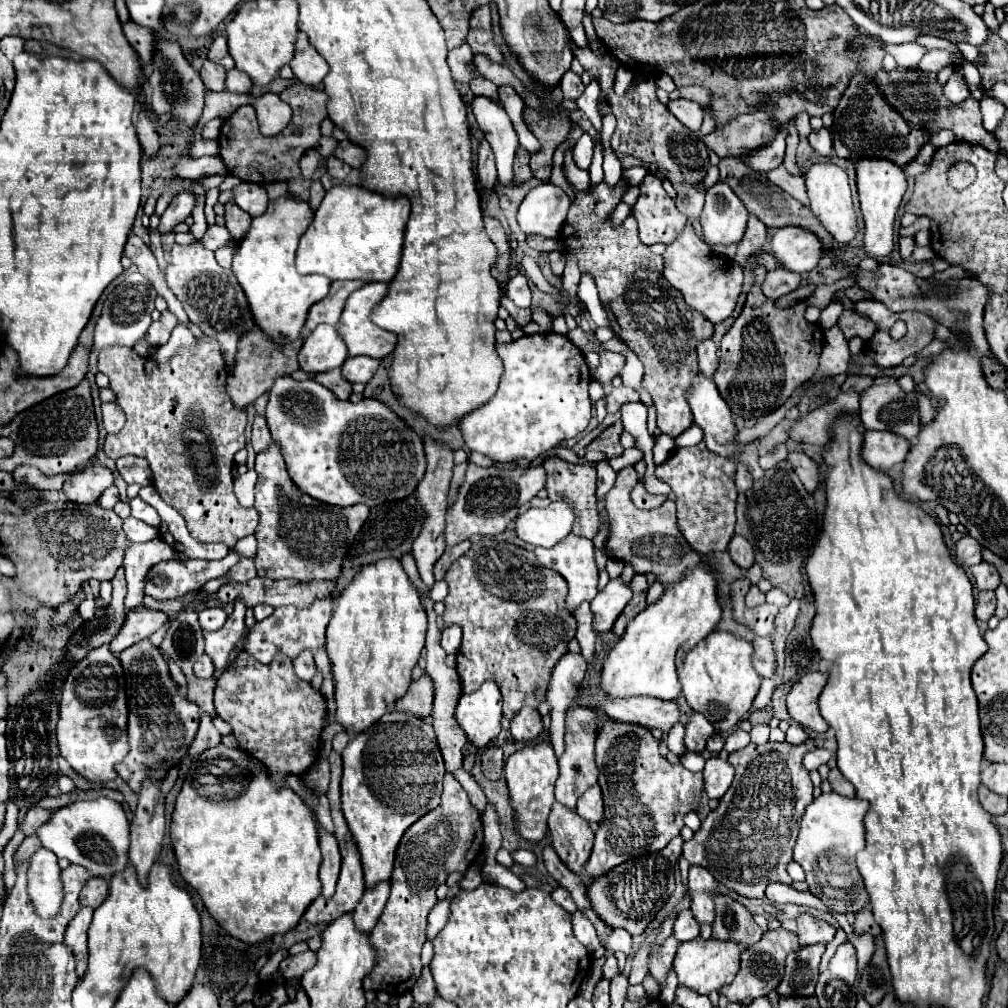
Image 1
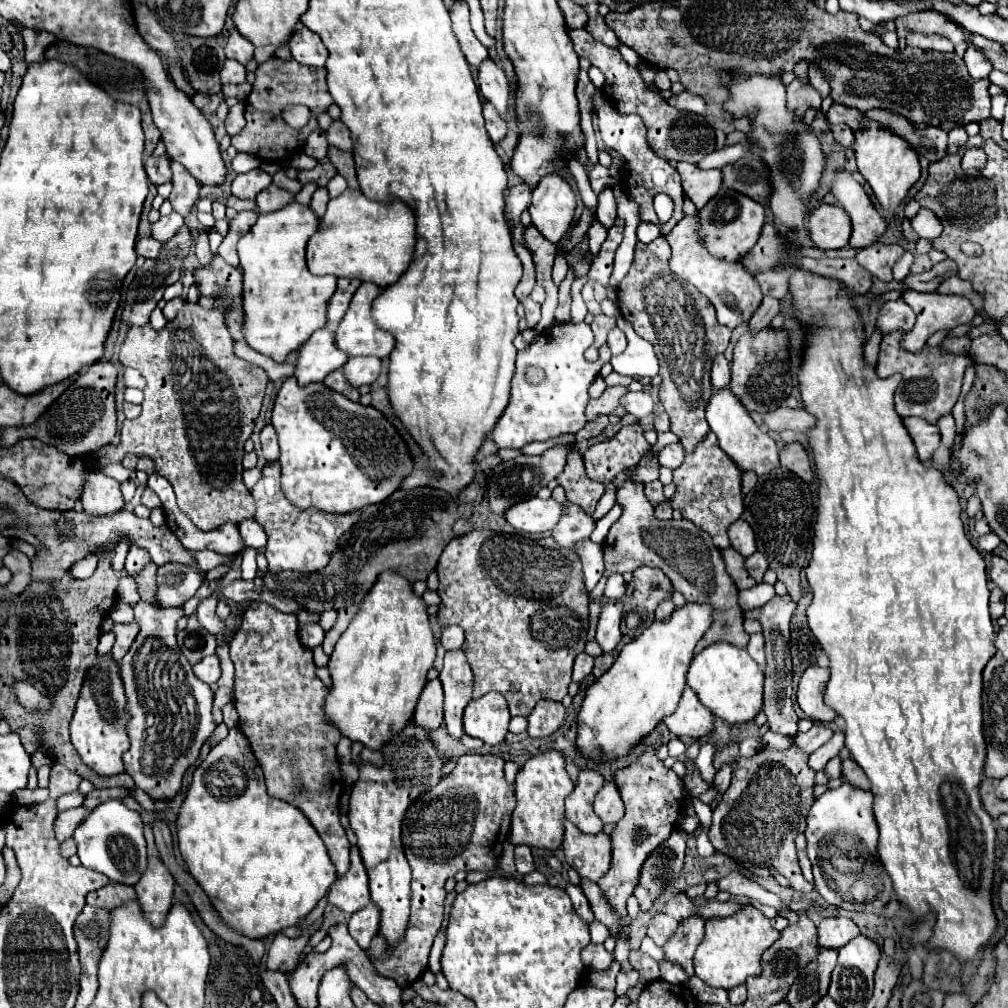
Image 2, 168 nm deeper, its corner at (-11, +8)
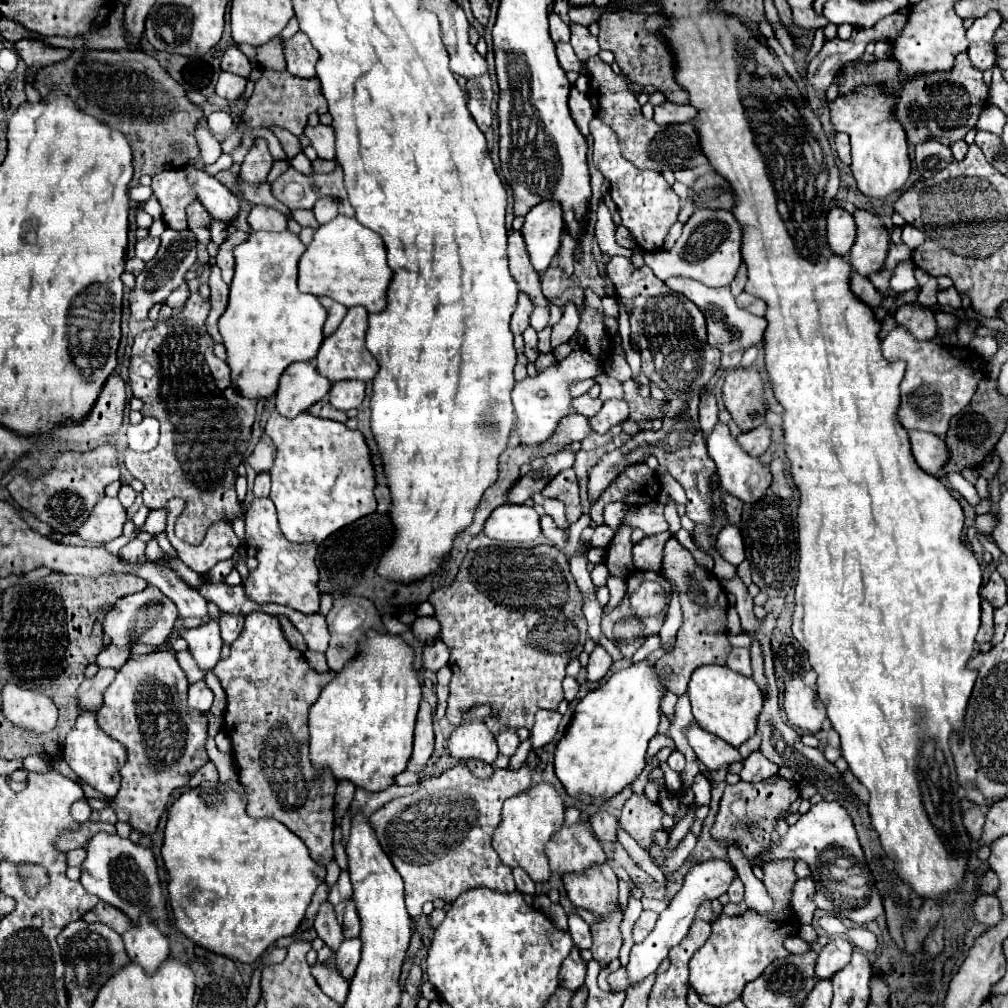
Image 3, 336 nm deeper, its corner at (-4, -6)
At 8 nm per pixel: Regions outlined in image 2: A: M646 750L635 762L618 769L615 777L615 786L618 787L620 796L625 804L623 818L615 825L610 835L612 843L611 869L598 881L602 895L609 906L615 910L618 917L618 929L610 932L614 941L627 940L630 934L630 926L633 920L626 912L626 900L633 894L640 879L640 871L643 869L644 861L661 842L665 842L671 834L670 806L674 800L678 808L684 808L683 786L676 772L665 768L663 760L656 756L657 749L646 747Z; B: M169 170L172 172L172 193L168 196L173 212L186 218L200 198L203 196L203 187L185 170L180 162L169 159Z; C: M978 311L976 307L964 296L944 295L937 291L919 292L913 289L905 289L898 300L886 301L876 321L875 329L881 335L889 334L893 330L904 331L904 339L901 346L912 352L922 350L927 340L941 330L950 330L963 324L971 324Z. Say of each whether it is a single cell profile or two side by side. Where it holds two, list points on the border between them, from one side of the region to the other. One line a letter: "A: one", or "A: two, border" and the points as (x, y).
A: one
B: one
C: two, border (901, 297), (916, 315), (914, 325), (905, 333)

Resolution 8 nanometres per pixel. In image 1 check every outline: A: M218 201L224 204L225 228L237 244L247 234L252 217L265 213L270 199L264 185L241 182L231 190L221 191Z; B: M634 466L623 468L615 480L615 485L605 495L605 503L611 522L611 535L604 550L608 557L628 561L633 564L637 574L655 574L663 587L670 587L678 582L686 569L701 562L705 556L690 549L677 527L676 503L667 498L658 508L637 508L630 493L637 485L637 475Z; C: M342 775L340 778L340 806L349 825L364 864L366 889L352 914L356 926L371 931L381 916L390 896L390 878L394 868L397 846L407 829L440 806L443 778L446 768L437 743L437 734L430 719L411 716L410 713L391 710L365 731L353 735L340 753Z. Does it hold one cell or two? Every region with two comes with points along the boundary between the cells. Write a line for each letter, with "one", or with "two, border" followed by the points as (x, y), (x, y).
A: two, border (224, 205), (230, 201), (238, 205), (251, 217)
B: one
C: two, border (389, 879), (382, 878), (371, 886), (366, 887)

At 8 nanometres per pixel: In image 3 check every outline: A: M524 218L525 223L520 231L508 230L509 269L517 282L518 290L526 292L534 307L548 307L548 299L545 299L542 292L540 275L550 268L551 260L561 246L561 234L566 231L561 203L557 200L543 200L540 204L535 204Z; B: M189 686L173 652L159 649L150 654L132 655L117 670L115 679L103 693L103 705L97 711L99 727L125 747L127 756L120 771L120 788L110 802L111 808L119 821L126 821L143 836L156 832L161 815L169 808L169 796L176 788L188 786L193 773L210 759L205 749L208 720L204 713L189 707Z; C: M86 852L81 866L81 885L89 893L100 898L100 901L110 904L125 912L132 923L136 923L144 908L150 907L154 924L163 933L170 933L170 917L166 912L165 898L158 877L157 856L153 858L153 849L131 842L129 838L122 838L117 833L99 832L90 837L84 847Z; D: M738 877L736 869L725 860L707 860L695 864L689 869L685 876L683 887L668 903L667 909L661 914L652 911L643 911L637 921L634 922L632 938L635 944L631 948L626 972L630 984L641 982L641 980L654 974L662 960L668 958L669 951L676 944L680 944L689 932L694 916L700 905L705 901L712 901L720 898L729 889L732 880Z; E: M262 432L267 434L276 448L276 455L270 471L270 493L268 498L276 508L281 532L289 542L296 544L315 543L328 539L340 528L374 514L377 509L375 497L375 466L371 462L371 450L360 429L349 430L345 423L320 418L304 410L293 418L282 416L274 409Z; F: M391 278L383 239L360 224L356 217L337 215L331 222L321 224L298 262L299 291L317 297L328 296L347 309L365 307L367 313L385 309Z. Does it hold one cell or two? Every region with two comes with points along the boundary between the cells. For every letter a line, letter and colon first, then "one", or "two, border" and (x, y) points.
A: two, border (520, 231), (528, 257), (539, 275)
B: one
C: one
D: two, border (660, 914), (648, 934), (641, 941), (635, 943)
E: one
F: one

